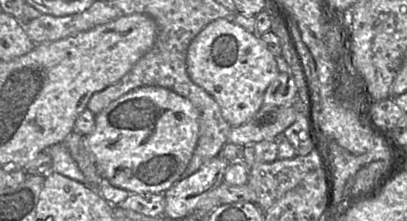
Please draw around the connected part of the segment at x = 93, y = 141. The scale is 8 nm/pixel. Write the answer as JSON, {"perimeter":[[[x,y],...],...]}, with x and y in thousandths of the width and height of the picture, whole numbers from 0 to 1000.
{"perimeter":[[[359,389],[297,434],[236,520],[233,579],[219,611],[214,611],[214,643],[221,679],[233,706],[241,783],[253,801],[253,810],[263,810],[273,837],[305,855],[322,878],[403,878],[450,801],[482,670],[486,611],[489,511],[462,448],[398,394]]]}

